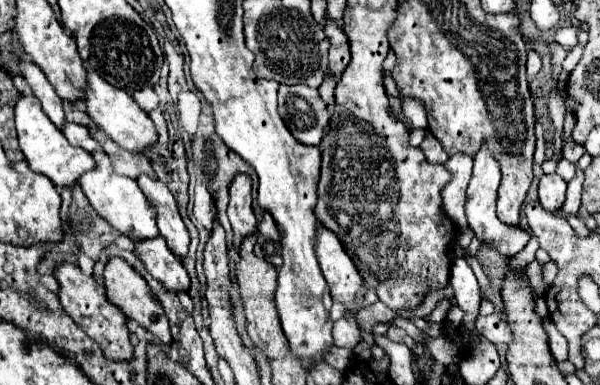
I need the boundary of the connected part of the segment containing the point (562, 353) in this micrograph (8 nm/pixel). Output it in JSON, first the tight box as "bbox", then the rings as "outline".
{"bbox":[544,318,568,362],"outline":[[[550,318],[544,320],[544,330],[548,332],[548,338],[550,338],[548,344],[550,344],[550,352],[552,352],[552,356],[554,356],[558,362],[568,360],[568,342],[566,342],[564,336],[556,330],[556,326],[552,324]]]}

